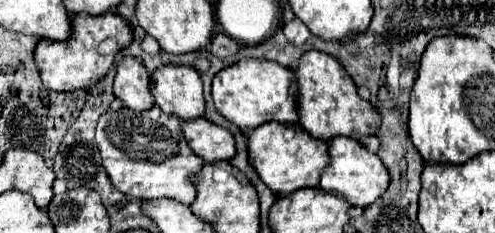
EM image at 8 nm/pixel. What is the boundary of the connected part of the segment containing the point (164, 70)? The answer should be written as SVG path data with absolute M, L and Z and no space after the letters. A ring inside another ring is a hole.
M160 65L152 73L152 95L156 97L156 105L170 115L180 119L198 119L206 111L206 101L202 93L202 79L194 67L188 65Z

